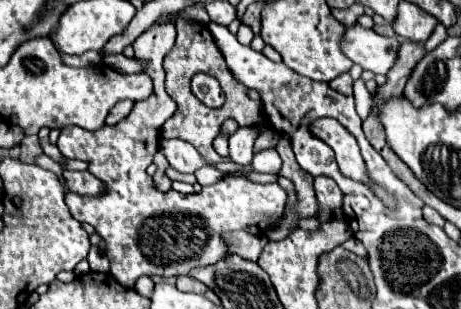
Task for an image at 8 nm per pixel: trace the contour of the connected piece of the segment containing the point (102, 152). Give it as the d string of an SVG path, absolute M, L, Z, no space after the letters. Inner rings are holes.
M173 22L165 24L153 24L147 32L143 32L135 42L135 58L141 62L147 62L147 68L143 70L151 80L153 80L153 92L147 100L135 102L133 110L129 112L127 118L123 118L115 126L103 126L95 132L87 132L83 128L63 128L61 136L57 140L57 146L65 158L79 158L87 162L87 170L99 178L105 184L105 192L101 196L79 196L79 194L65 194L65 204L69 212L75 216L79 222L91 224L97 234L105 242L105 254L111 262L111 274L125 286L133 288L135 280L139 276L183 276L189 274L193 268L199 266L209 266L221 260L227 254L225 242L221 238L223 232L233 232L233 230L245 230L251 234L263 234L269 224L281 218L285 204L287 204L287 192L275 182L275 184L257 184L251 182L249 178L239 178L239 176L225 176L219 182L205 186L201 194L179 194L175 190L163 194L155 190L151 176L147 176L147 166L153 160L153 154L159 150L159 134L161 126L169 116L175 112L173 98L165 92L165 72L163 72L163 58L165 54L173 48L175 44L175 28Z

